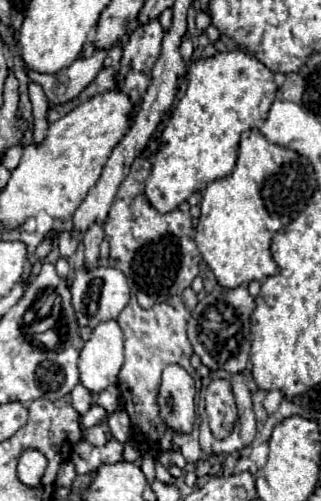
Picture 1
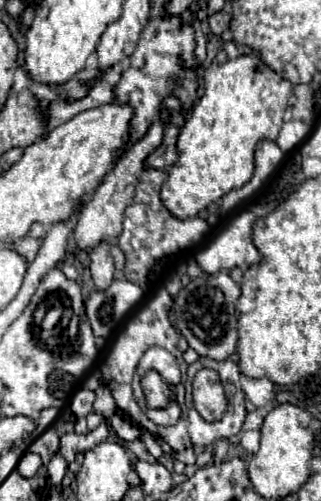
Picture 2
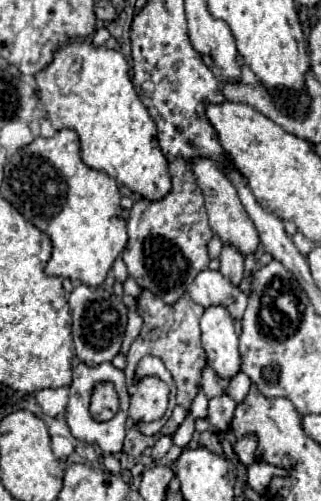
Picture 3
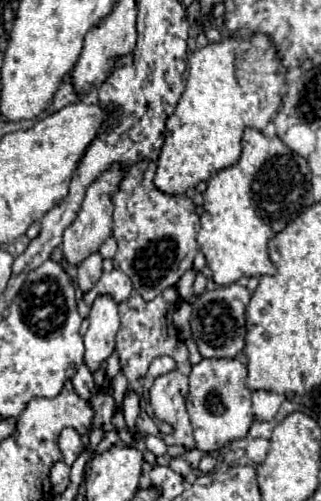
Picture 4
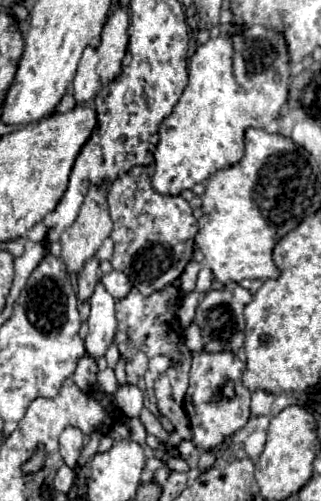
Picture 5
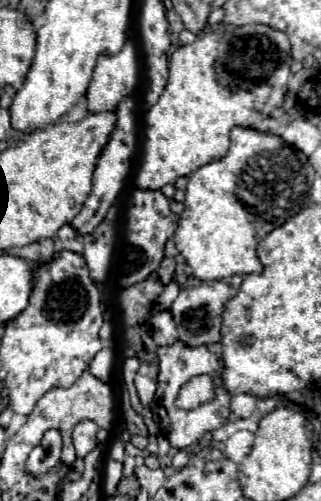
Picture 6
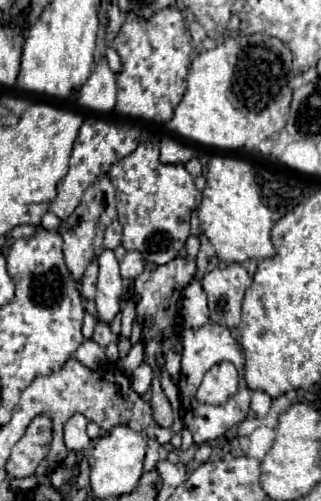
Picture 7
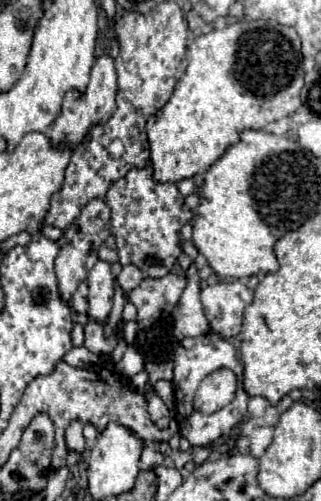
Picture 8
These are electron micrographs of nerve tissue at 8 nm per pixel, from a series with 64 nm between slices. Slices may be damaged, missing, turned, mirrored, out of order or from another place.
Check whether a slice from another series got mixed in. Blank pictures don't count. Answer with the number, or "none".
none

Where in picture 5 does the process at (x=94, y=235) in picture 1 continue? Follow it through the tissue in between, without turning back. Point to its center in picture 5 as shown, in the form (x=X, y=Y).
(x=87, y=278)

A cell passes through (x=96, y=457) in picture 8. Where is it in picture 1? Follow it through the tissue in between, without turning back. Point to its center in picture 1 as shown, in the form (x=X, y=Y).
(x=115, y=499)

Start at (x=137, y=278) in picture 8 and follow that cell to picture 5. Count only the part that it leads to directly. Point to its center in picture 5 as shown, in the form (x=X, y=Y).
(x=118, y=286)

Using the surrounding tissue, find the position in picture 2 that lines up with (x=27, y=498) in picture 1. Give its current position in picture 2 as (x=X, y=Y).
(x=24, y=495)

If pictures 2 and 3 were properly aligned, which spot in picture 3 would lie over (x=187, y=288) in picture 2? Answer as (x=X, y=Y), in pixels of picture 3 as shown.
(x=115, y=301)

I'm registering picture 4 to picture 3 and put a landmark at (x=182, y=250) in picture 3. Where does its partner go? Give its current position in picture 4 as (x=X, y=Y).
(x=138, y=250)

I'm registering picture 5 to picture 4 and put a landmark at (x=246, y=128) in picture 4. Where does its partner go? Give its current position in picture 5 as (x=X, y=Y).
(x=247, y=128)

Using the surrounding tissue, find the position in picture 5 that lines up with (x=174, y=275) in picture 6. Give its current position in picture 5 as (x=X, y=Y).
(x=197, y=277)

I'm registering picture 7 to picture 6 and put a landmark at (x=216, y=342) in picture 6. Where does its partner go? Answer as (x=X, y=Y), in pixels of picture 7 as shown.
(x=239, y=331)

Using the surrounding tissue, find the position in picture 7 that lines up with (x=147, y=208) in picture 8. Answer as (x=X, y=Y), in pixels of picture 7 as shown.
(x=154, y=185)

